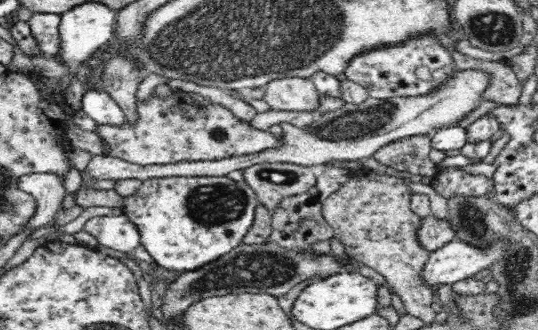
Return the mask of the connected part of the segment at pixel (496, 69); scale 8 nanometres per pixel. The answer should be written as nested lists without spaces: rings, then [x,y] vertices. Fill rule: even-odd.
[[[456,51],[452,52],[452,58],[461,72],[481,71],[489,75],[489,82],[485,92],[481,94],[481,100],[497,105],[515,105],[520,102],[522,82],[508,61],[479,60]]]

